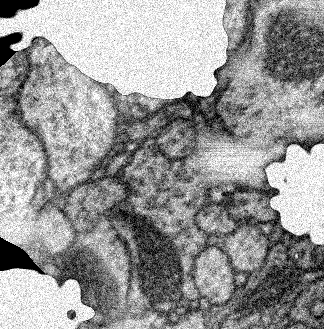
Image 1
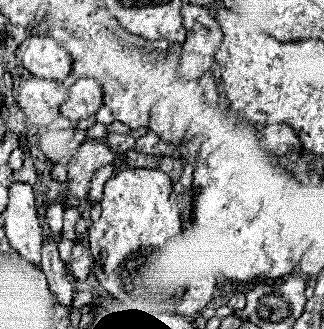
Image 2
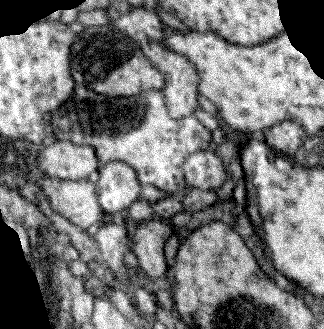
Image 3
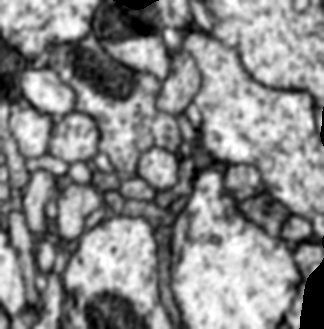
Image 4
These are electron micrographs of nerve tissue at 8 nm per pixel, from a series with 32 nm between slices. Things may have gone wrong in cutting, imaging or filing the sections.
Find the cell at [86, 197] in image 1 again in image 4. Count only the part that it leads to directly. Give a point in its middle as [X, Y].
[176, 92]

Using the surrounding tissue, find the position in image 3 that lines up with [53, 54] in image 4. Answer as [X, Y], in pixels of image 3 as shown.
[56, 125]

